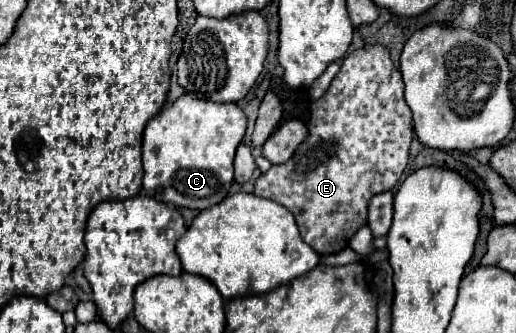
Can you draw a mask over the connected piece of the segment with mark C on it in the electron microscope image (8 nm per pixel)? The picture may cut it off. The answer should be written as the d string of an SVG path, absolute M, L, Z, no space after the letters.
M190 94L180 96L176 102L164 106L144 128L142 136L142 164L144 178L142 186L150 198L162 200L178 208L204 210L218 204L228 196L234 180L234 154L246 132L246 114L236 104L218 104L192 98Z

